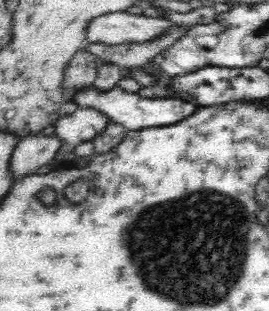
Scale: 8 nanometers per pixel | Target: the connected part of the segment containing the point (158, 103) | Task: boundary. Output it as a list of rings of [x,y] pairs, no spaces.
[[[94,86],[77,90],[75,94],[71,94],[71,102],[75,103],[78,108],[91,108],[97,110],[107,116],[109,122],[120,124],[128,131],[141,130],[141,128],[155,128],[155,126],[169,126],[169,124],[177,124],[183,118],[191,116],[197,106],[191,102],[183,102],[179,98],[143,98],[138,93],[130,93],[122,88],[115,86],[111,90],[99,90]]]

